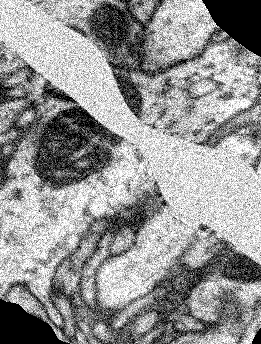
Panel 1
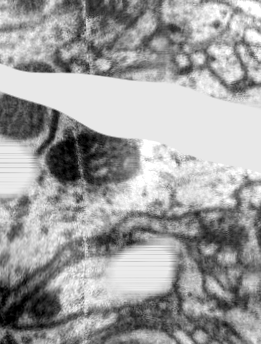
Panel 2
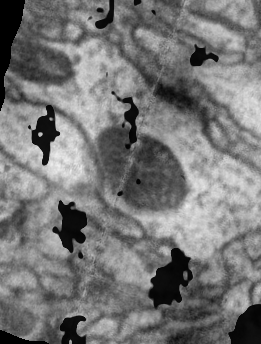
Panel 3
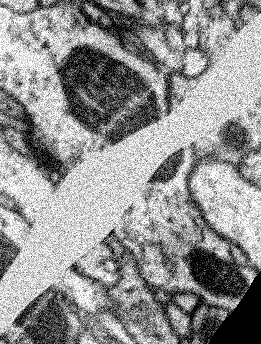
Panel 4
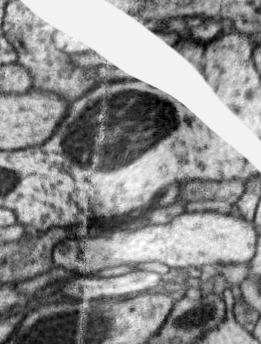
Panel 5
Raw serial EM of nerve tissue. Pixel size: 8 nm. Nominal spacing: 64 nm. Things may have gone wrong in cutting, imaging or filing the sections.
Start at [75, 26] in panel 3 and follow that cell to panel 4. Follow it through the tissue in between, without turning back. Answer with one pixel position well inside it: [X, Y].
[188, 302]

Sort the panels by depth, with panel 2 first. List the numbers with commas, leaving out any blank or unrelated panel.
2, 1, 4, 5, 3

